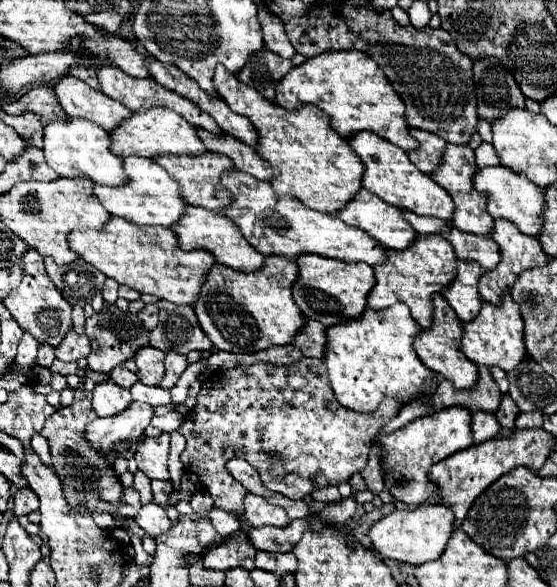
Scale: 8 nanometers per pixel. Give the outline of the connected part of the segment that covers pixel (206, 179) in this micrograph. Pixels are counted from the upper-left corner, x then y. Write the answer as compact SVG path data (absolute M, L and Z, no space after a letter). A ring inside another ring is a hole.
M204 151L200 155L158 155L158 157L152 157L152 161L162 165L174 177L174 181L180 185L182 199L188 205L200 205L216 213L220 213L224 205L230 205L230 193L224 191L224 187L220 185L220 173L234 169L232 161L226 155Z

